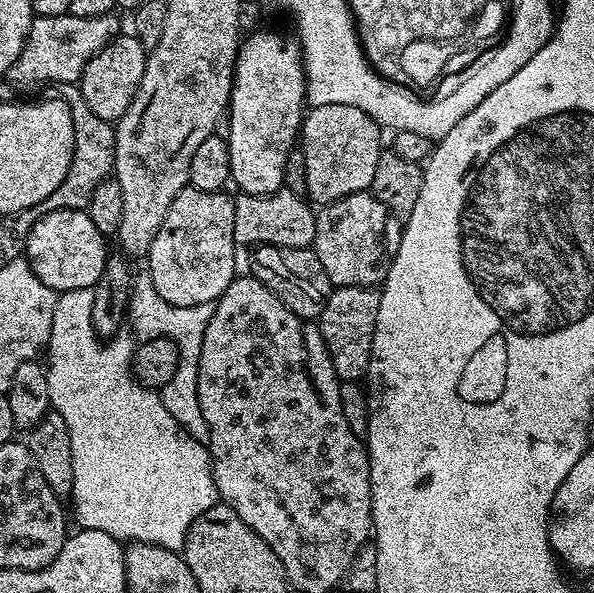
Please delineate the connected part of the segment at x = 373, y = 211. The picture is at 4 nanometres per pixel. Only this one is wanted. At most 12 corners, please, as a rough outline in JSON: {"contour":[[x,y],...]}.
{"contour":[[359,191],[316,214],[313,250],[335,287],[378,288],[402,236]]}

